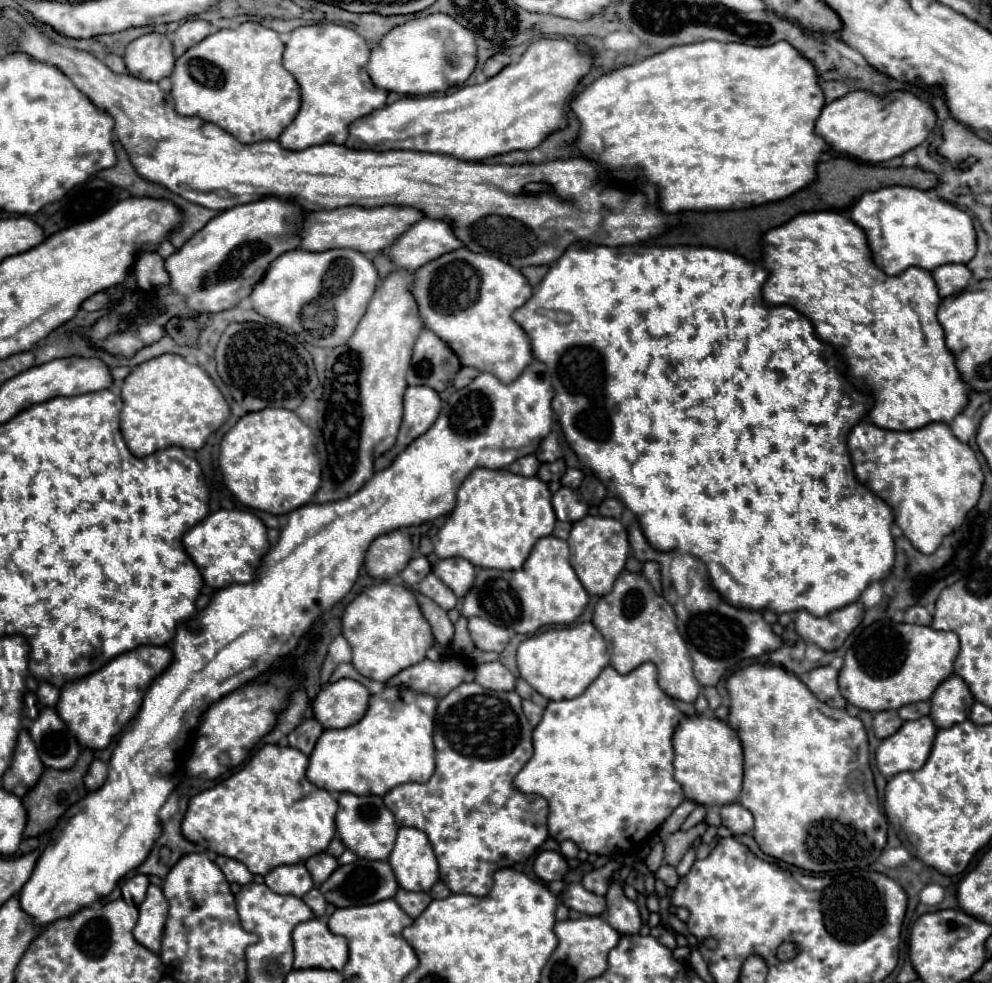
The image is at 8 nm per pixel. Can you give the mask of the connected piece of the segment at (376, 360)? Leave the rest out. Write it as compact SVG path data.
M395 269L389 273L381 285L375 289L375 295L369 301L367 313L359 327L355 329L353 337L335 349L329 351L327 355L327 381L323 399L321 399L321 415L323 415L323 425L321 425L321 435L325 443L325 451L321 451L321 465L323 465L323 485L317 491L315 499L319 503L329 503L329 501L339 501L349 497L351 493L359 491L373 475L373 461L381 453L385 453L397 437L399 425L401 425L401 415L403 415L403 393L407 389L407 369L411 365L411 353L413 345L419 337L419 333L425 329L423 319L419 315L417 301L411 293L413 289L413 273L407 269Z

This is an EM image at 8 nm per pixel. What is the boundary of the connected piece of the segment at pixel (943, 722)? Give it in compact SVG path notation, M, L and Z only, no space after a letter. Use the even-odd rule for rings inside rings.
M951 675L945 679L931 697L931 719L939 729L951 727L955 723L963 723L969 717L969 711L973 707L975 699L967 687L967 683ZM963 705L963 711L961 711Z

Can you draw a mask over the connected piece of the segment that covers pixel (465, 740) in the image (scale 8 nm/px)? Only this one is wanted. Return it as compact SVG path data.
M461 683L449 695L441 697L435 717L435 761L437 769L427 783L405 783L391 789L383 801L395 815L399 827L415 827L427 833L439 863L439 877L451 893L485 897L493 887L493 875L499 867L523 863L537 853L549 837L549 803L541 795L525 795L513 787L515 775L533 755L531 731L521 709L521 697L515 691L489 691L479 683Z

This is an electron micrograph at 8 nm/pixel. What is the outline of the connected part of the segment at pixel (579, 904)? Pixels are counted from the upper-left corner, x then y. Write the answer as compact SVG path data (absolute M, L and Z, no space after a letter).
M571 883L563 891L563 903L585 915L603 915L607 911L607 899L583 889L581 883Z

